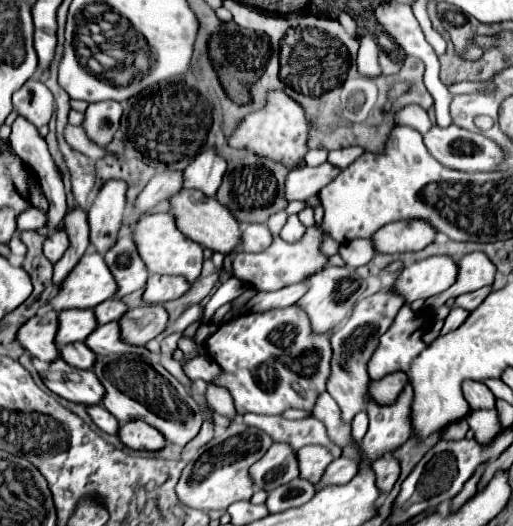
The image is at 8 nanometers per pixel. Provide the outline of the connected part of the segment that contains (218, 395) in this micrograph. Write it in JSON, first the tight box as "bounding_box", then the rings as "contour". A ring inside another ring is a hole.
{"bounding_box":[207,384,237,418],"contour":[[[215,384],[207,386],[207,402],[223,416],[229,416],[229,418],[237,416],[235,408],[233,408],[233,398],[229,396],[229,392],[223,388],[217,388]]]}

